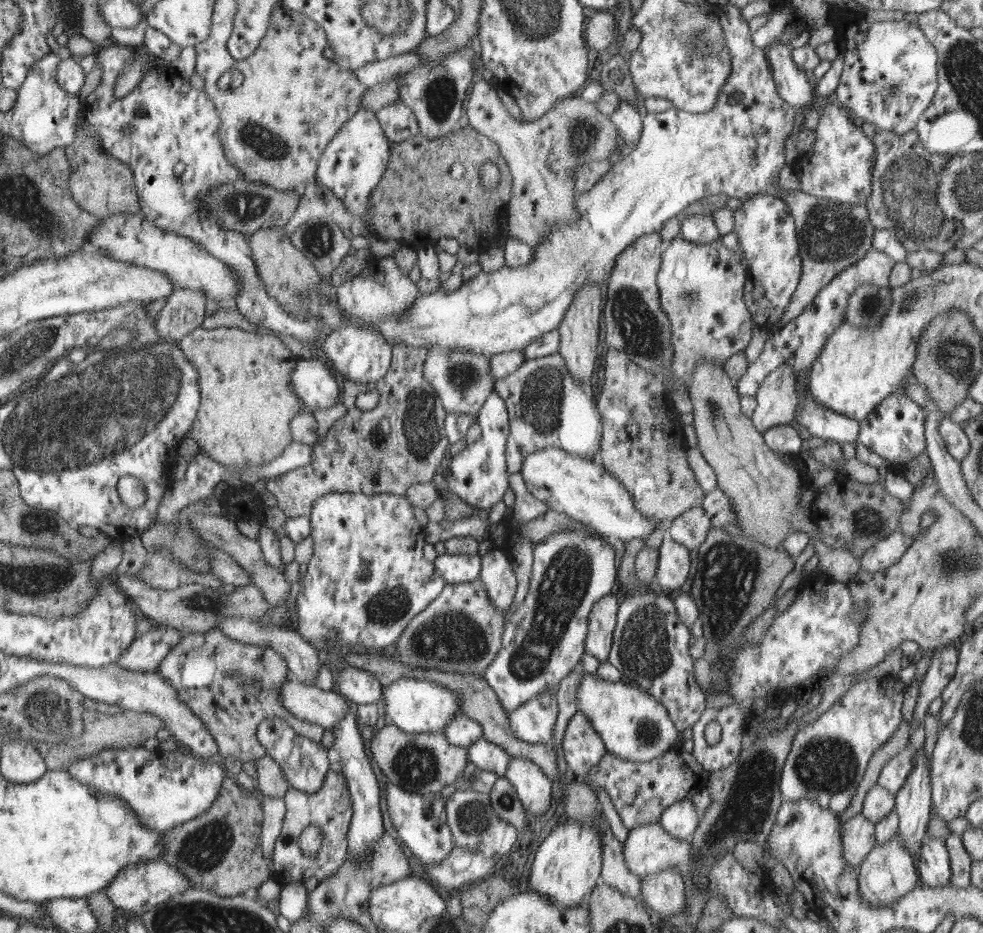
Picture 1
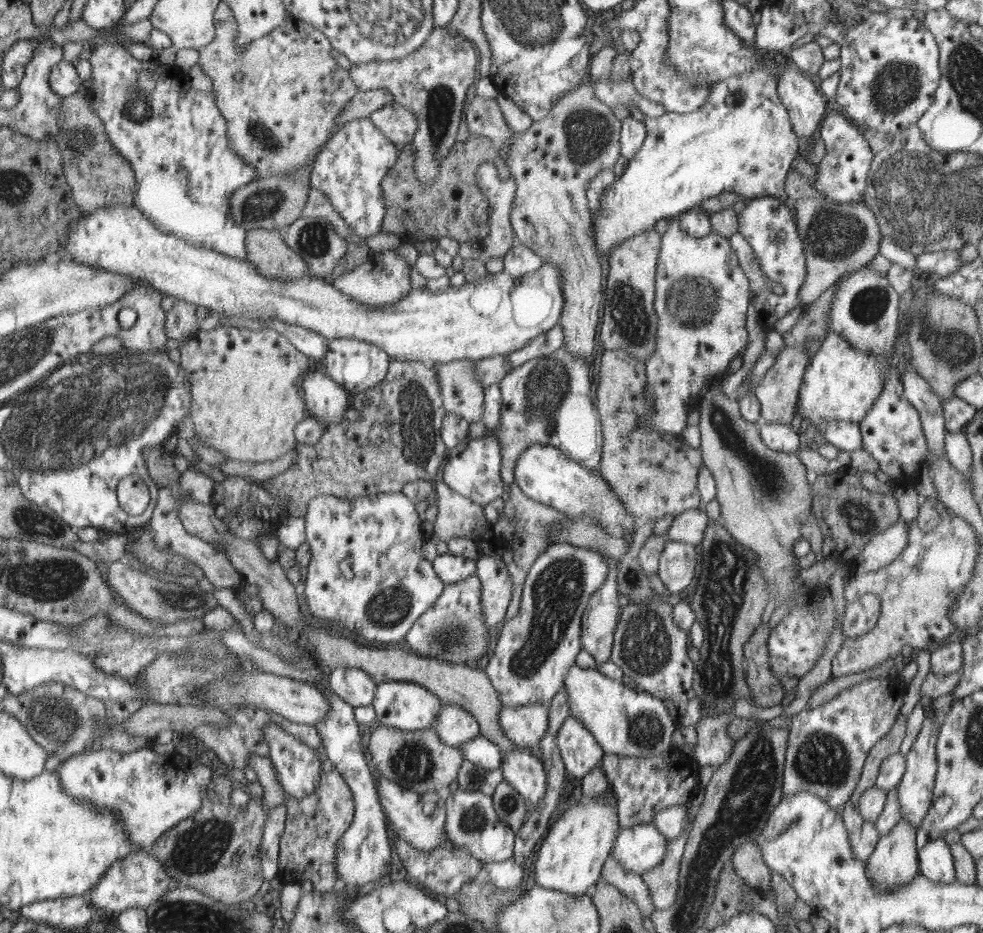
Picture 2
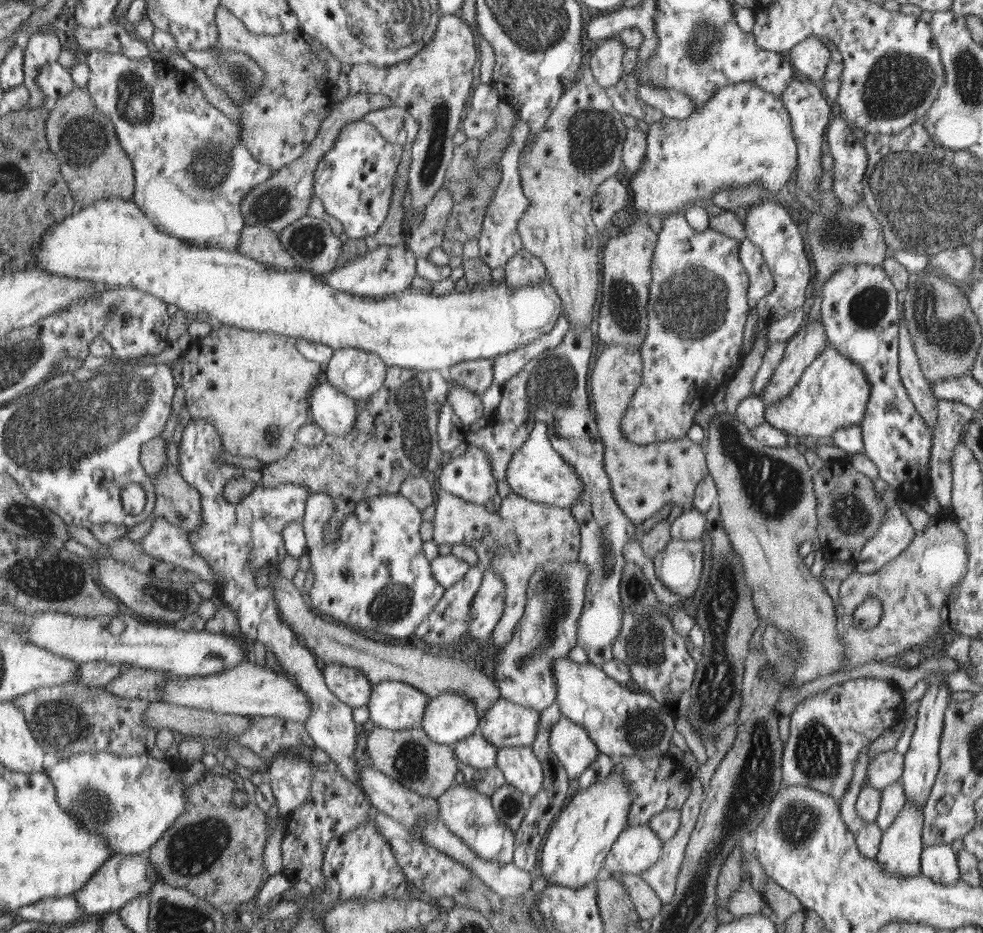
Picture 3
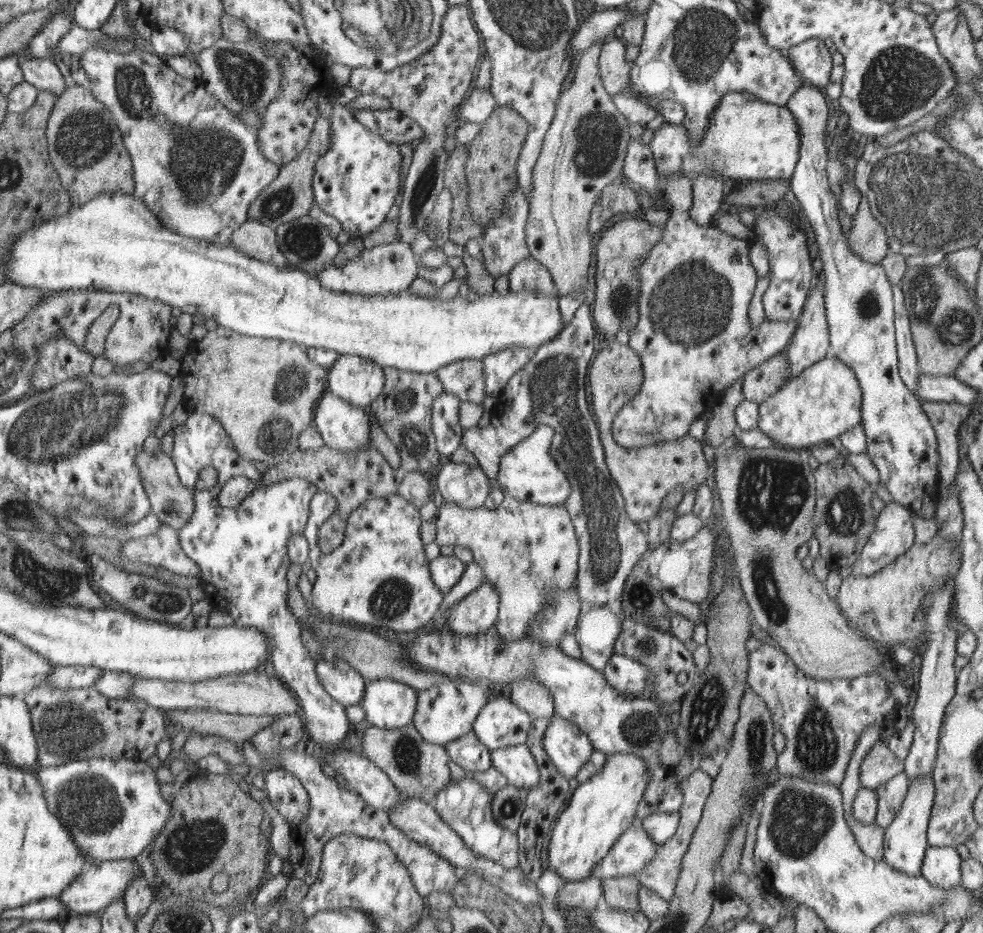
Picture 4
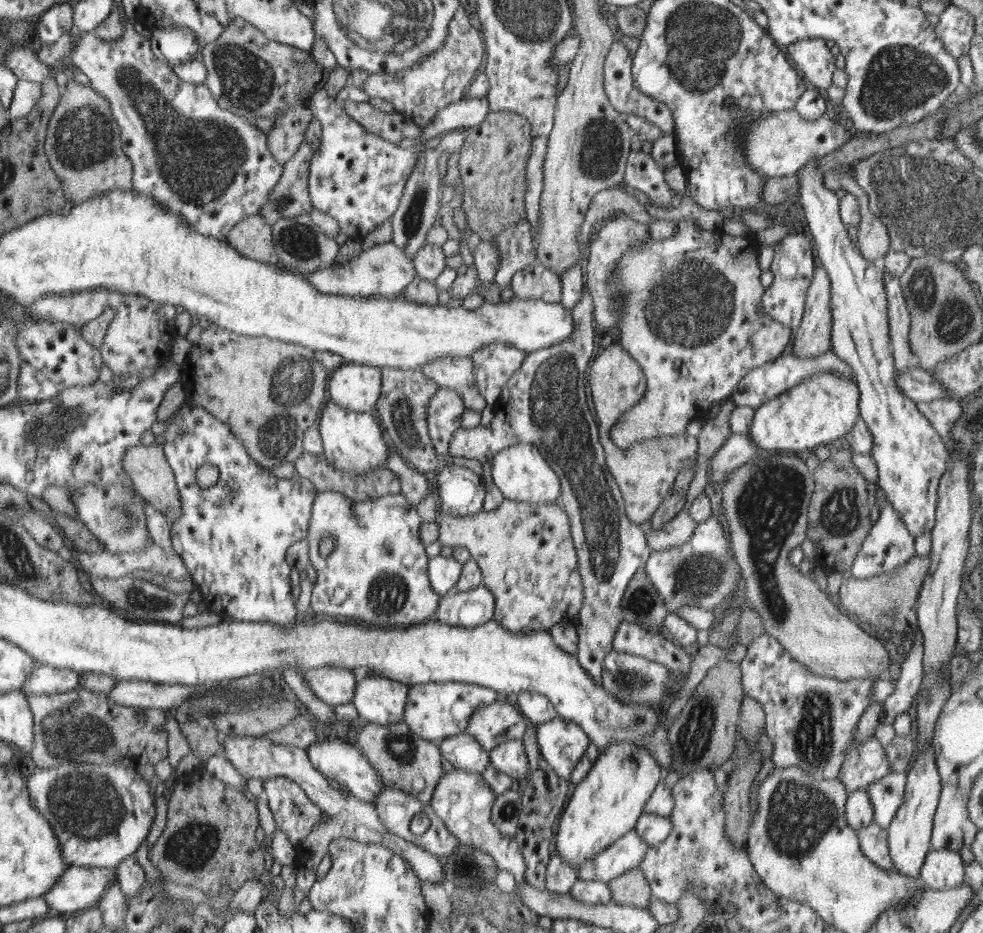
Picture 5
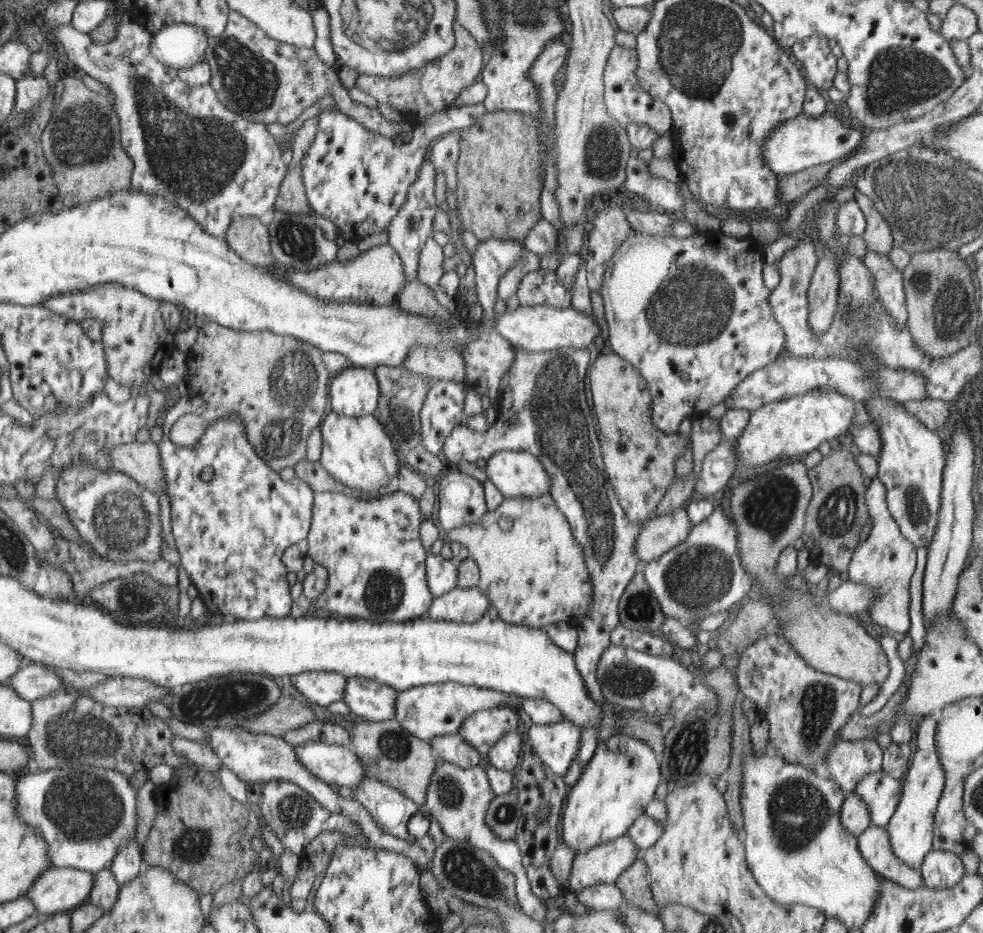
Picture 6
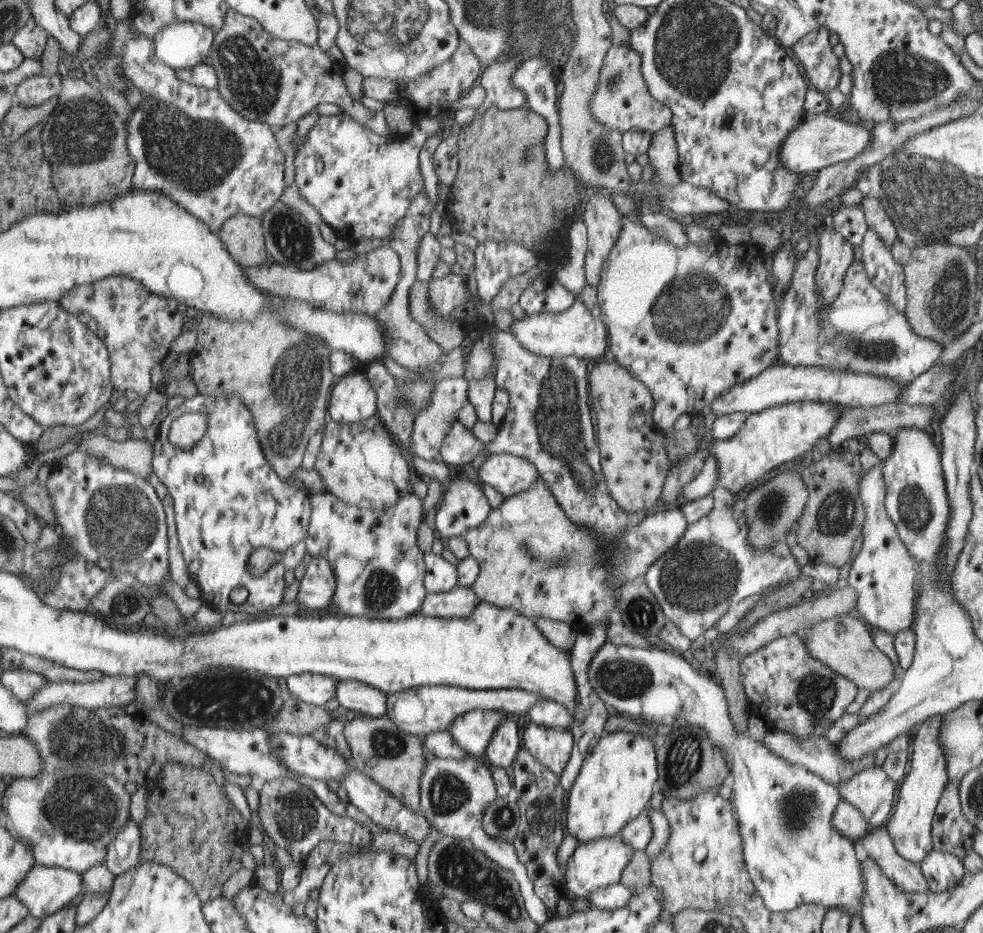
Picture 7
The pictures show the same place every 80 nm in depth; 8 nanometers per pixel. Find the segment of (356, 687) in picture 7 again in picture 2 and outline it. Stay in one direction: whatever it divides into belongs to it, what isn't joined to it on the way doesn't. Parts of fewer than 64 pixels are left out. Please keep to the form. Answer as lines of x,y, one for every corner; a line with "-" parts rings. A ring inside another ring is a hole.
390,681
377,684
377,696
373,702
376,713
376,722
403,731
415,731
431,728
434,721
440,716
442,702
429,688
421,684
407,681

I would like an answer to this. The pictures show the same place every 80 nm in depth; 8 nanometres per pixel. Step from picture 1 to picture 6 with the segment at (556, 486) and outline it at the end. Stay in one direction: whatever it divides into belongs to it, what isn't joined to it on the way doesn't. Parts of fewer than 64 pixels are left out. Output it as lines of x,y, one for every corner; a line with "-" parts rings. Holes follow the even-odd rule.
500,450
486,463
486,478
504,498
530,497
550,493
549,473
528,450

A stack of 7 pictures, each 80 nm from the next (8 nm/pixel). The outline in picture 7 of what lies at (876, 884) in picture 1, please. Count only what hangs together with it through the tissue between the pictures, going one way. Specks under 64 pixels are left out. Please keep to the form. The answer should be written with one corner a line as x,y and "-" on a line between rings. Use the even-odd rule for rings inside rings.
936,715
926,719
915,729
910,772
900,782
892,816
885,827
893,838
898,854
918,866
933,850
932,822
940,795
948,782
946,755
939,743
942,721
942,716

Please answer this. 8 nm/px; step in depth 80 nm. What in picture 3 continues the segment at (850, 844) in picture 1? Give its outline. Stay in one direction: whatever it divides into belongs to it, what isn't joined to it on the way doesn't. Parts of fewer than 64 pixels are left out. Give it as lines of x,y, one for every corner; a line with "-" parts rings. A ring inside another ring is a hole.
869,746
860,749
857,763
854,763
853,779
848,783
848,788
838,803
841,818
850,832
854,834
859,851
866,858
874,859
879,851
883,831
875,823
865,822
860,818
855,807
862,783
865,782
865,776
867,776
868,749

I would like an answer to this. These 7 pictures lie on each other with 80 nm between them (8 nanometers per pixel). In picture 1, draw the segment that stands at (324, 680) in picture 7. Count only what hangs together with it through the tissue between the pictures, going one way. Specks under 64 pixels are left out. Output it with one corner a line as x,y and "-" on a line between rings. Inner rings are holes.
346,667
340,670
335,679
336,692
356,704
372,704
382,700
382,684
369,670

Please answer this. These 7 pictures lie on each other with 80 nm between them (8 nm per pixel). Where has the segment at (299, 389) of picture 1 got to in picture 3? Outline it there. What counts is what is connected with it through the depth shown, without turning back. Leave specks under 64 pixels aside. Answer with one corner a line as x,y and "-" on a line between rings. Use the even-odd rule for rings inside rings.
328,382
317,384
310,397
314,423
326,434
345,437
357,430
360,405

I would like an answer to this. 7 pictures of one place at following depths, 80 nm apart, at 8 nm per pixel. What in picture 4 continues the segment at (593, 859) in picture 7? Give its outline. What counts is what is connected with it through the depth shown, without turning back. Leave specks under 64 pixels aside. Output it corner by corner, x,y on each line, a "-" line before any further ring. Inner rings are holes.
637,822
612,845
608,854
591,870
591,876
599,879
636,876
654,857
657,846
640,822

